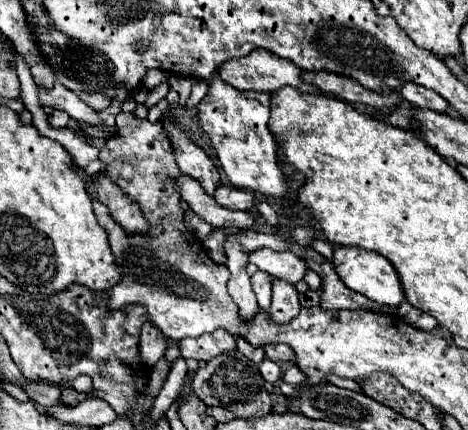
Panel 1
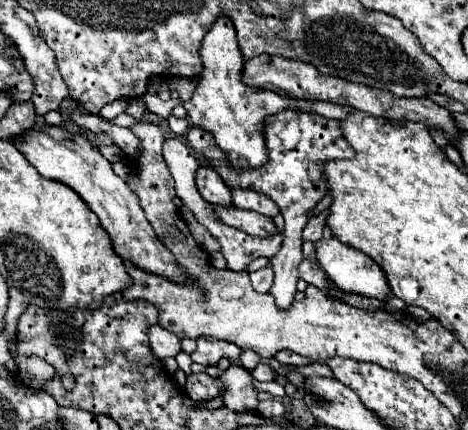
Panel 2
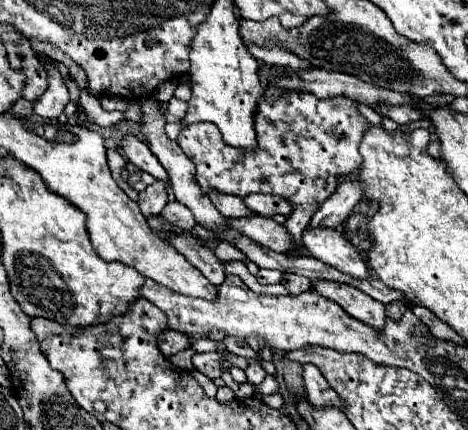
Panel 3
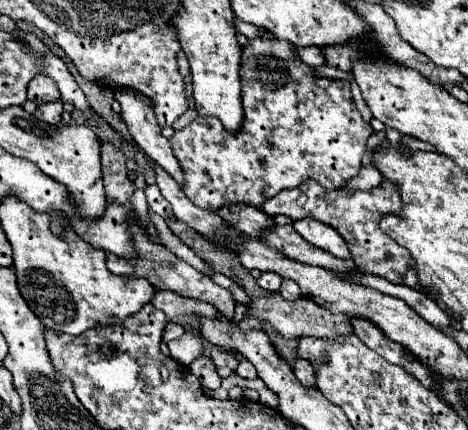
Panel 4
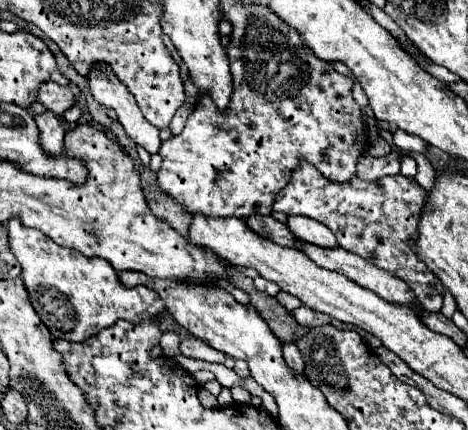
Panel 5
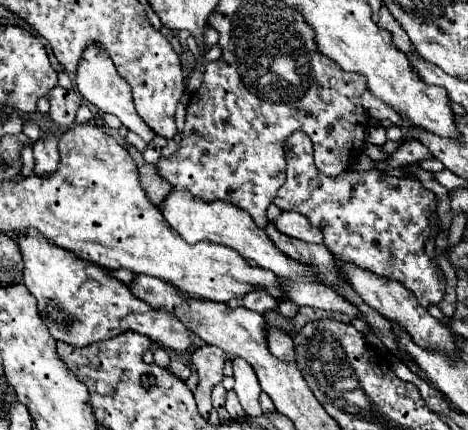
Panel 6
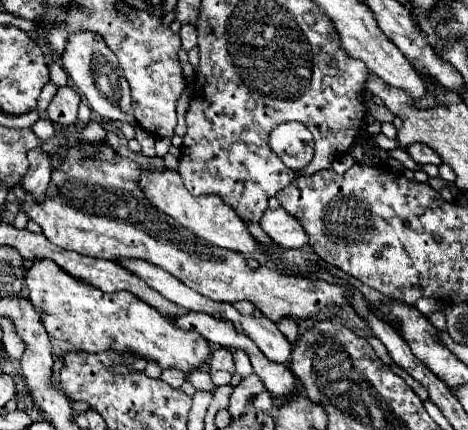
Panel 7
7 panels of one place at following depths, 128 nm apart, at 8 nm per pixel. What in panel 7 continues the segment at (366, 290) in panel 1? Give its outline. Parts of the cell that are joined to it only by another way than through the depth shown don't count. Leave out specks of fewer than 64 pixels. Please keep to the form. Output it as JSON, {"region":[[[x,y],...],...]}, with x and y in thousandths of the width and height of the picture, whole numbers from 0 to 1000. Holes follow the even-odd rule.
{"region":[[[607,484],[568,488],[556,507],[556,530],[573,544],[573,553],[603,577],[645,577],[658,567],[641,516],[628,502],[615,502]]]}

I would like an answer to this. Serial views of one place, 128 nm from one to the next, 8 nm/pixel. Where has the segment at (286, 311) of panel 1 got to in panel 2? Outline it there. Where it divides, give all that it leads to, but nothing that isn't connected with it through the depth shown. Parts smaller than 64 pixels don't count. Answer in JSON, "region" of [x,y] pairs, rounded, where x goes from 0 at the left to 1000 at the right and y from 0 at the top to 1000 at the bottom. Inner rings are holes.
{"region":[[[611,251],[611,256],[598,256],[594,265],[577,265],[573,279],[564,279],[564,316],[568,316],[568,344],[573,344],[573,377],[556,391],[504,391],[491,381],[487,363],[462,340],[462,326],[449,316],[449,307],[440,307],[427,293],[410,293],[397,307],[397,326],[410,340],[410,349],[427,358],[436,372],[444,372],[436,377],[436,386],[462,395],[491,442],[504,442],[504,437],[547,442],[568,451],[594,474],[598,498],[611,512],[611,526],[603,535],[603,549],[607,549],[603,577],[577,605],[590,637],[577,684],[590,693],[590,702],[603,716],[611,716],[615,707],[628,702],[628,684],[632,684],[637,619],[645,609],[645,530],[654,526],[671,479],[701,447],[701,419],[688,381],[701,372],[752,367],[761,353],[735,321],[731,298],[718,279],[662,265],[662,260],[641,260],[628,251]]]}

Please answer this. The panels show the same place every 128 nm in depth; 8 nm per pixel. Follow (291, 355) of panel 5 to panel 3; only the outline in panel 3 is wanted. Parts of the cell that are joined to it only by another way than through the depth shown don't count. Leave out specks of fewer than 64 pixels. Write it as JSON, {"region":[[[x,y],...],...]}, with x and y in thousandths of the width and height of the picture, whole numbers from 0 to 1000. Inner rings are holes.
{"region":[[[650,847],[650,898],[654,898],[654,921],[662,930],[662,940],[671,949],[726,949],[735,944],[735,935],[718,921],[718,912],[709,912],[709,902],[701,902],[701,888],[684,874],[684,860],[667,847]]]}

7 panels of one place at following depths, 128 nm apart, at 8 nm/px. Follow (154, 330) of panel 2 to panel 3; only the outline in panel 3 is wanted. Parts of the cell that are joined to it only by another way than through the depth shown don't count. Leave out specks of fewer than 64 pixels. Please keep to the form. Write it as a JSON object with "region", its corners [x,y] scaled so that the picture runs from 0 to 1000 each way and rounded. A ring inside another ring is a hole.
{"region":[[[350,767],[342,777],[342,814],[350,819],[350,828],[372,828],[397,809],[406,809],[406,781],[402,777],[389,777],[389,772],[376,772],[376,767]]]}

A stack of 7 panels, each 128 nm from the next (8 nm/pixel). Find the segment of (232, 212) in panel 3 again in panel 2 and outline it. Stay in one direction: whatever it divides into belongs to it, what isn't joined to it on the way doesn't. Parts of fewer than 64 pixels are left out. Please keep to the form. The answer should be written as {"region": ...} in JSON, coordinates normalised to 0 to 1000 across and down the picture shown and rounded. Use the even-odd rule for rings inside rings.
{"region":[[[427,386],[423,405],[419,405],[419,428],[423,428],[423,442],[436,456],[436,465],[444,465],[449,474],[500,479],[491,437],[466,414],[466,405],[457,395],[449,395],[440,386]]]}

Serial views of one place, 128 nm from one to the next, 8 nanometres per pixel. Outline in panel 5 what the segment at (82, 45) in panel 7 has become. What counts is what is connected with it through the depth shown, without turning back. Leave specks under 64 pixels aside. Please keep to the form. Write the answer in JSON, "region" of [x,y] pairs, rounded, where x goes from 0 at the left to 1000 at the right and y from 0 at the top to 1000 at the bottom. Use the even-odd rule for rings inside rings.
{"region":[[[235,153],[197,158],[188,167],[188,200],[201,233],[209,233],[218,247],[248,256],[256,288],[274,307],[274,316],[295,335],[308,340],[321,358],[338,358],[342,321],[338,298],[325,293],[299,260],[286,223],[274,214],[274,205],[248,181]]]}

